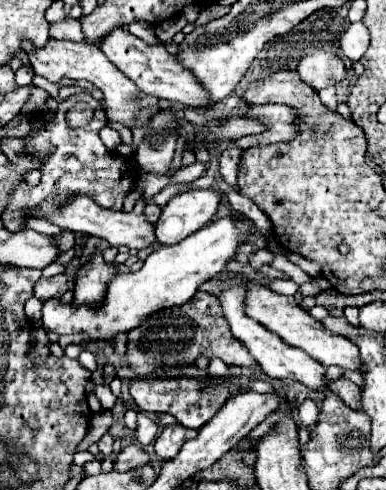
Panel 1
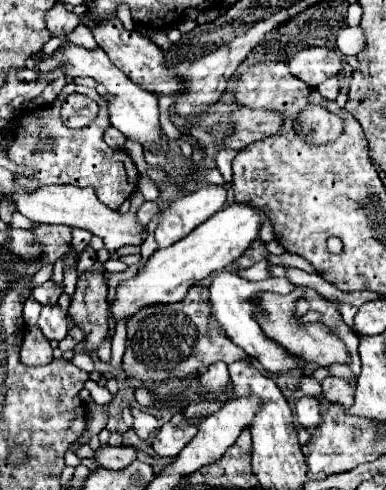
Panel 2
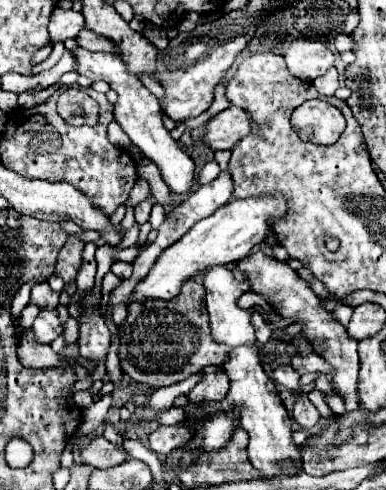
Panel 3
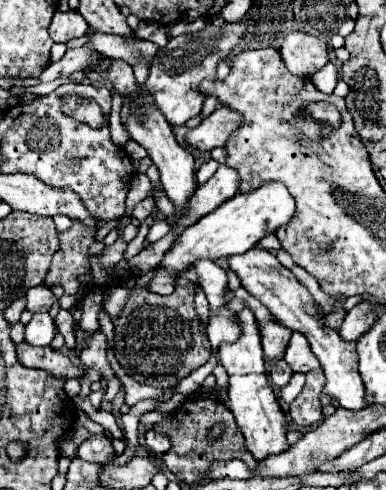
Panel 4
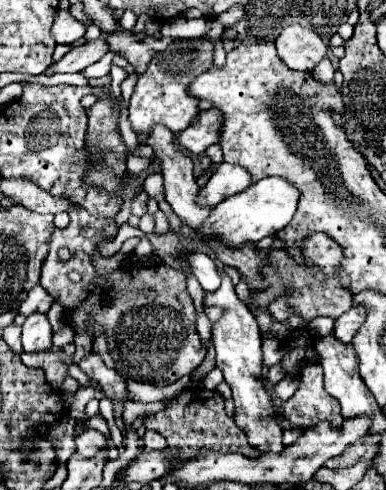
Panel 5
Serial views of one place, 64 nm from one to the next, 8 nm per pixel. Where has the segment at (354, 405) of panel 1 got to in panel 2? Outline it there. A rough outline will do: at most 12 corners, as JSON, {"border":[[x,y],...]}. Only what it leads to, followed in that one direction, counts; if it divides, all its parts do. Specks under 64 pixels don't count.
{"border":[[324,378],[328,402],[352,406],[356,388],[344,378]]}

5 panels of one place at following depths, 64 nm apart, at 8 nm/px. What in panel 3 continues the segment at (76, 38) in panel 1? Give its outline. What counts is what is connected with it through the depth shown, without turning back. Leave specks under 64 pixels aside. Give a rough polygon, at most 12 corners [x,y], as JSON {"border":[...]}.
{"border":[[88,28],[78,32],[76,42],[92,52],[110,52],[114,46]]}

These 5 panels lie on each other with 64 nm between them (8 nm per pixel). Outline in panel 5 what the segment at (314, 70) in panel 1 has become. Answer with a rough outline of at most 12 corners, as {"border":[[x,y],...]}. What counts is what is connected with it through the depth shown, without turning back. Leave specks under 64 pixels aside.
{"border":[[298,24],[276,38],[290,70],[312,72],[328,52],[316,32]]}

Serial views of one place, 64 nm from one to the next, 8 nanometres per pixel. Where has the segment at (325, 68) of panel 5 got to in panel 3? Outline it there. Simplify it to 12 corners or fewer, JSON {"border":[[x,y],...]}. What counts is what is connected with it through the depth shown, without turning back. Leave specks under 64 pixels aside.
{"border":[[330,68],[312,84],[322,96],[334,96],[338,72]]}

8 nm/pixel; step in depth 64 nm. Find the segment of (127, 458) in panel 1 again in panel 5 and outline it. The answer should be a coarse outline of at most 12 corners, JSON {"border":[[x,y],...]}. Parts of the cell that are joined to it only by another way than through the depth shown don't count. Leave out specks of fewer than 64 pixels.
{"border":[[86,428],[76,436],[80,456],[92,458],[106,446],[102,432]]}

